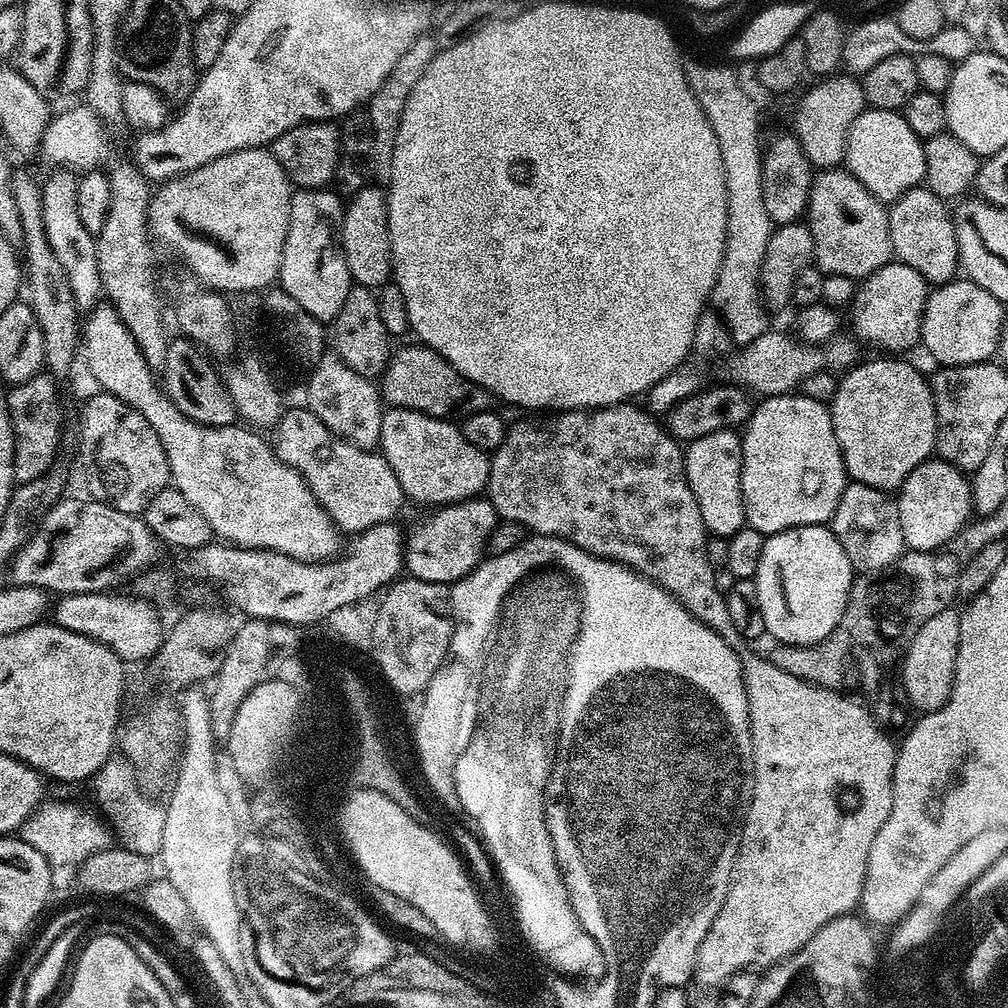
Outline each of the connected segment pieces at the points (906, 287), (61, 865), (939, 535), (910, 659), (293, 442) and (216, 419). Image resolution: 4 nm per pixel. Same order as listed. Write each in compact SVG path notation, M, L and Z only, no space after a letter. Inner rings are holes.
M899 262L882 265L874 274L870 274L856 289L856 298L850 305L852 312L852 328L868 344L876 348L885 348L888 354L904 354L907 348L920 344L920 323L924 307L928 301L930 285L927 280L910 266Z
M46 802L20 828L19 839L25 840L50 866L53 889L68 888L77 883L77 872L91 855L113 847L114 832L99 811L91 812L80 804L51 804Z
M939 458L920 463L899 488L895 502L898 522L902 522L902 538L914 552L934 552L948 544L968 524L974 512L969 477Z
M955 607L942 610L942 614L934 614L934 618L927 620L918 630L918 634L914 634L914 638L908 643L908 650L902 657L902 667L900 669L900 682L904 689L904 695L913 709L917 708L917 713L933 712L938 710L950 698L952 693L952 683L954 682L954 670L956 669L956 651L958 650L958 642L960 641L960 617L961 613Z
M306 406L291 408L281 415L280 421L274 426L276 457L286 462L286 466L294 469L308 483L314 498L330 514L330 518L341 533L359 534L379 524L395 521L400 507L406 504L406 497L402 486L398 486L398 478L394 478L394 470L390 470L384 455L376 450L360 448L342 436L335 436Z
M187 338L173 339L166 350L162 369L162 387L178 410L199 424L211 428L237 423L236 407L228 396L221 373L216 373L213 361L193 341Z

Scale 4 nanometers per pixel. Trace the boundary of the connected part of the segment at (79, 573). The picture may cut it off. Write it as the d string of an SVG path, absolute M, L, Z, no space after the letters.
M61 498L39 519L33 534L16 552L10 565L10 580L13 585L34 586L46 593L60 596L116 590L119 584L126 583L131 576L146 571L159 558L160 548L162 549L161 541L157 540L140 516L126 514L99 498Z

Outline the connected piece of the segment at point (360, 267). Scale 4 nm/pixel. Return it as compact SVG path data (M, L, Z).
M369 186L351 193L344 209L338 239L344 249L346 266L359 287L379 290L393 279L392 247L388 237L388 197L380 186Z

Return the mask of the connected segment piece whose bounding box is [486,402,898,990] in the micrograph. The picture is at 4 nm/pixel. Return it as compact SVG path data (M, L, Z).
M625 402L614 404L611 408L552 414L549 415L549 420L520 420L517 424L509 423L508 433L502 446L498 446L490 456L492 465L488 475L486 498L496 508L497 517L518 522L529 533L537 536L557 536L568 540L590 554L600 556L604 560L617 560L618 563L625 564L627 568L632 568L640 575L653 580L655 584L665 588L694 618L698 618L698 622L710 626L710 630L714 630L718 638L726 642L726 646L730 646L739 654L752 735L752 794L748 797L748 813L744 815L738 854L732 867L732 881L728 883L722 910L718 910L718 918L714 918L710 930L706 930L706 938L702 938L702 946L698 946L696 961L692 967L695 983L700 983L701 989L707 990L721 984L738 971L771 968L779 960L785 960L790 954L802 950L802 946L806 946L806 942L810 942L812 935L822 930L826 922L839 916L849 915L859 905L866 878L866 866L870 858L870 846L874 846L874 838L878 830L882 830L882 822L890 818L892 775L898 748L894 740L892 744L891 738L887 736L889 733L881 727L876 717L863 703L857 702L851 695L831 692L829 688L819 688L816 684L794 678L794 674L786 674L786 670L778 670L778 666L774 666L767 655L755 656L752 652L743 652L746 644L741 640L738 630L734 630L734 622L730 622L730 609L726 606L726 596L718 593L715 586L716 568L708 561L710 533L702 522L702 510L698 510L698 502L694 502L694 494L686 482L684 448L666 431L661 421L660 424L656 421L659 419L651 411L643 407L635 408L636 406L635 403Z

